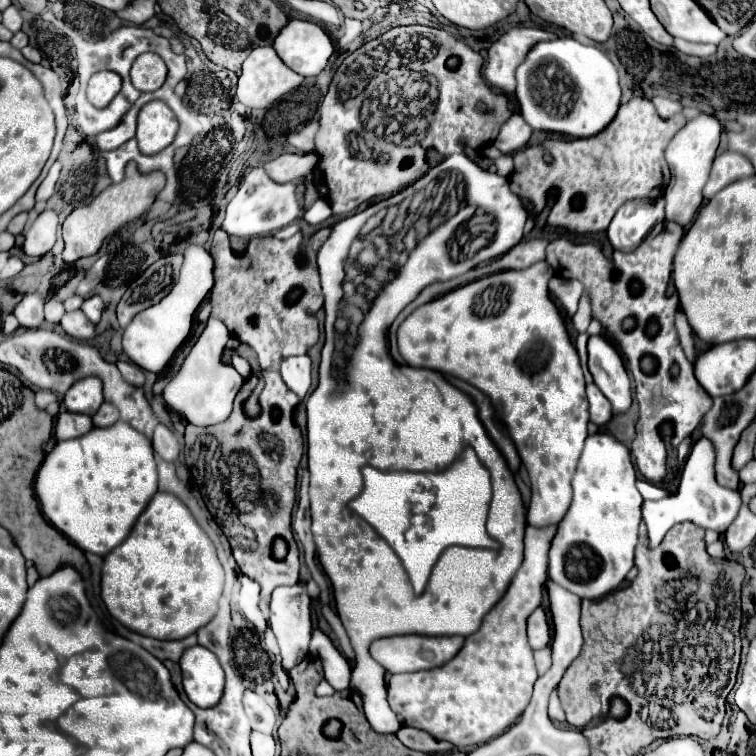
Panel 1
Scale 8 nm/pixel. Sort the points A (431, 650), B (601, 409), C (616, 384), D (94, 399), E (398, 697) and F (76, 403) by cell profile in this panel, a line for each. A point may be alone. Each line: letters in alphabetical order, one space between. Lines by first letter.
A
B
C
D F
E

